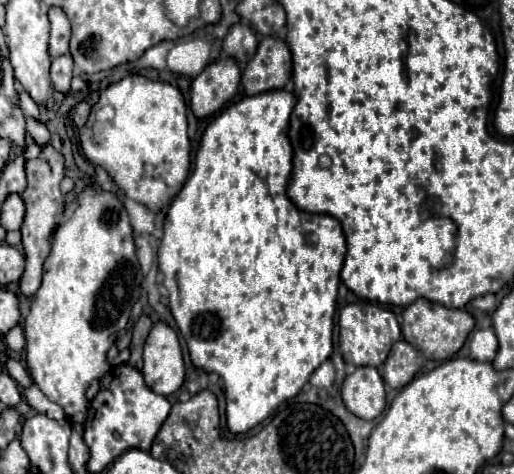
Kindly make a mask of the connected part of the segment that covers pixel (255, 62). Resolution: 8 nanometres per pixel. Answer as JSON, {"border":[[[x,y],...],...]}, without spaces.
{"border":[[[263,37],[255,57],[247,63],[241,75],[241,85],[245,95],[257,95],[273,89],[283,89],[291,79],[291,51],[283,39],[273,39],[273,37]]]}

